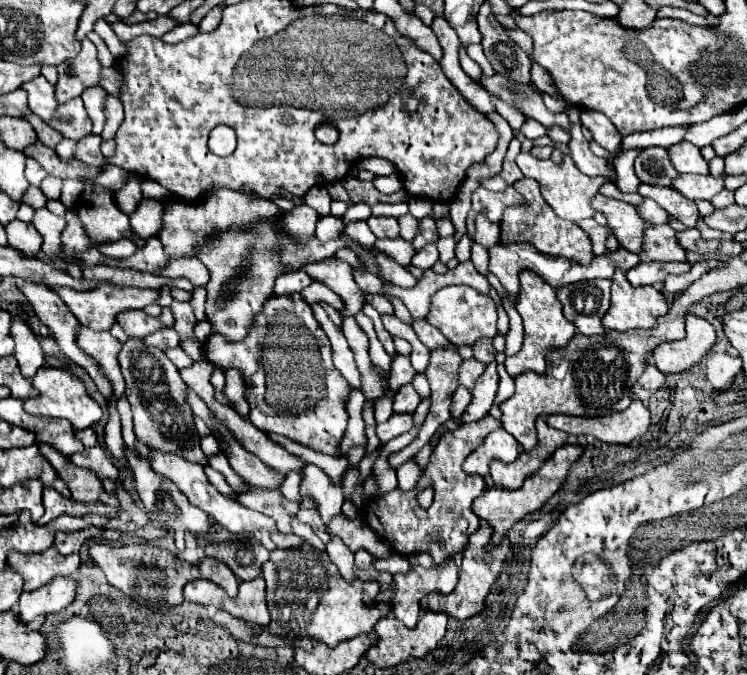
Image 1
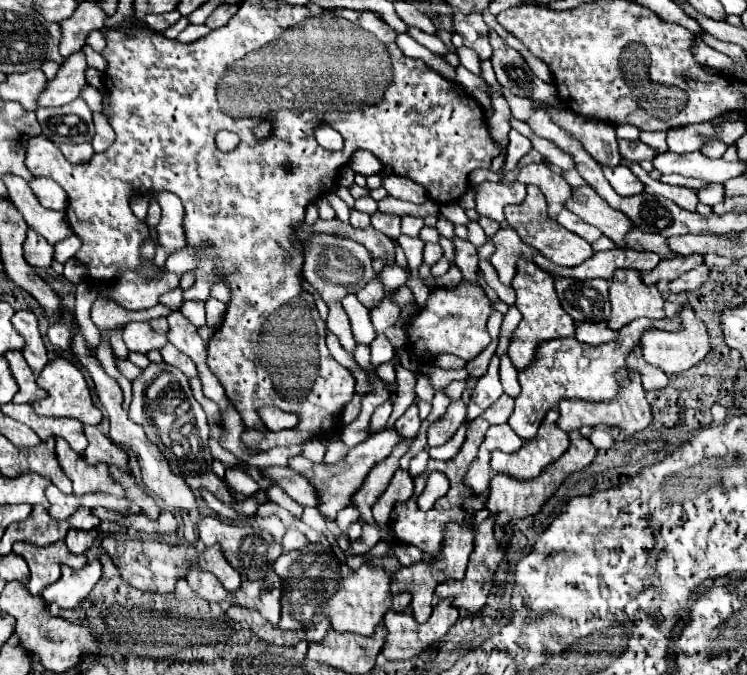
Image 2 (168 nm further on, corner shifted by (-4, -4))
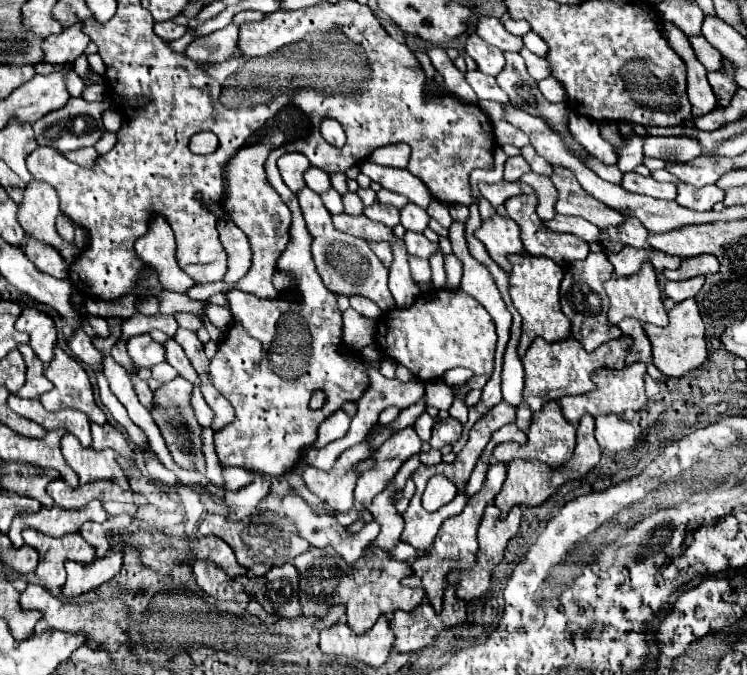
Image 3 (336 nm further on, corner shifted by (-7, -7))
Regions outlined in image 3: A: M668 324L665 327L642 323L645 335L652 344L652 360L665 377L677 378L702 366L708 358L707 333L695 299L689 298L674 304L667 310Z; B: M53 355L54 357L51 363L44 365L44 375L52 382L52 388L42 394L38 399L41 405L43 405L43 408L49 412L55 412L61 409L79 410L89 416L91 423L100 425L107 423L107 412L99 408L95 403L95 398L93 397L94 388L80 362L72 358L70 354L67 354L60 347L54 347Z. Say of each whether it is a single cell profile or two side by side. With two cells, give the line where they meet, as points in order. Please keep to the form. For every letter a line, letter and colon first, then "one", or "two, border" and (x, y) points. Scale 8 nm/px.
A: one
B: one

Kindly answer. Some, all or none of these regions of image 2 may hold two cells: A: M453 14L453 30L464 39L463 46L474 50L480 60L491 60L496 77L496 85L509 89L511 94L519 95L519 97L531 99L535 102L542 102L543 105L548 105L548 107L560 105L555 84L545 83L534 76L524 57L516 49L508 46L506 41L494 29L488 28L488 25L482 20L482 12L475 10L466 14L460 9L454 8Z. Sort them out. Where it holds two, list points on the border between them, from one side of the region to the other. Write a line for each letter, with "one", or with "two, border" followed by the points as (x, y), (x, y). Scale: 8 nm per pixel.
A: two, border (489, 28), (486, 34), (492, 50), (491, 59)

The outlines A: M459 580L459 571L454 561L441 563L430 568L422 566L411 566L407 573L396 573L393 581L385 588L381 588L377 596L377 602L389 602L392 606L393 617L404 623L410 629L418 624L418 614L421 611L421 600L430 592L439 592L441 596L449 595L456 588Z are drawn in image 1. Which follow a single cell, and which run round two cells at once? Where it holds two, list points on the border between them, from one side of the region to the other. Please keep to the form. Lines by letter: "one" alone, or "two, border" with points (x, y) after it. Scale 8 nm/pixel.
A: one

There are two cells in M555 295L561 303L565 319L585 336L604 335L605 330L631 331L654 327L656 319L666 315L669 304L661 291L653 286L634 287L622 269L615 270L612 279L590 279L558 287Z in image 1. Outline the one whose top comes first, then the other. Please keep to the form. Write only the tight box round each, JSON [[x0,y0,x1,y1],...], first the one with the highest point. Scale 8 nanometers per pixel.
[[603,269,669,331],[555,279,611,336]]

